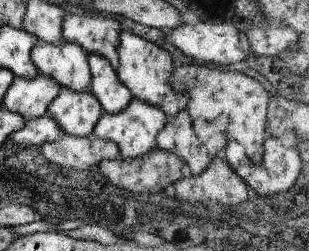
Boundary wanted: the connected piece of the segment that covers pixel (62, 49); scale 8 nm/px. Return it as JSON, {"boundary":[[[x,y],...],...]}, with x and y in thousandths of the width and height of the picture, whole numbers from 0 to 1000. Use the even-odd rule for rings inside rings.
{"boundary":[[[123,163],[100,203],[126,291],[252,371],[288,359],[298,295],[285,219],[265,183],[210,163],[197,179]]]}

